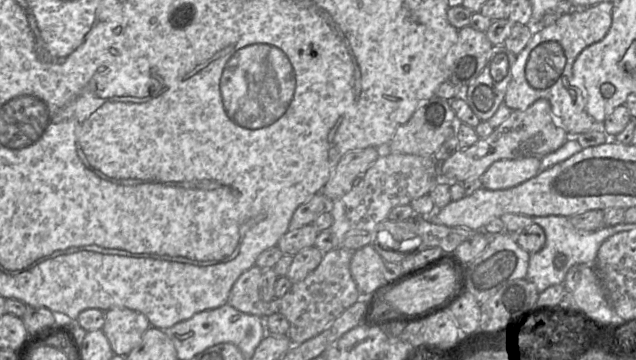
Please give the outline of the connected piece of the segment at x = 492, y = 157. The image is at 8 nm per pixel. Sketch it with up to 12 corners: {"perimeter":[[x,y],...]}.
{"perimeter":[[538,99],[439,164],[447,182],[495,161],[542,158],[568,133]]}

